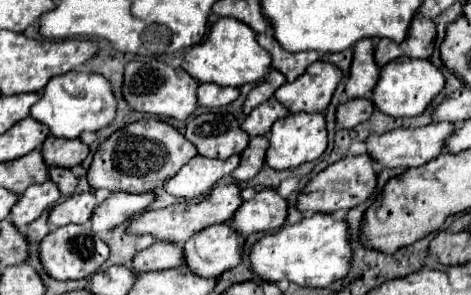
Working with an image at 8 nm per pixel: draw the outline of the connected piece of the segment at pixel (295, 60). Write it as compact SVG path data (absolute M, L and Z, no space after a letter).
M258 34L256 40L272 54L272 66L280 70L288 82L296 80L312 62L322 58L320 52L288 52L276 44L276 38L272 34Z

